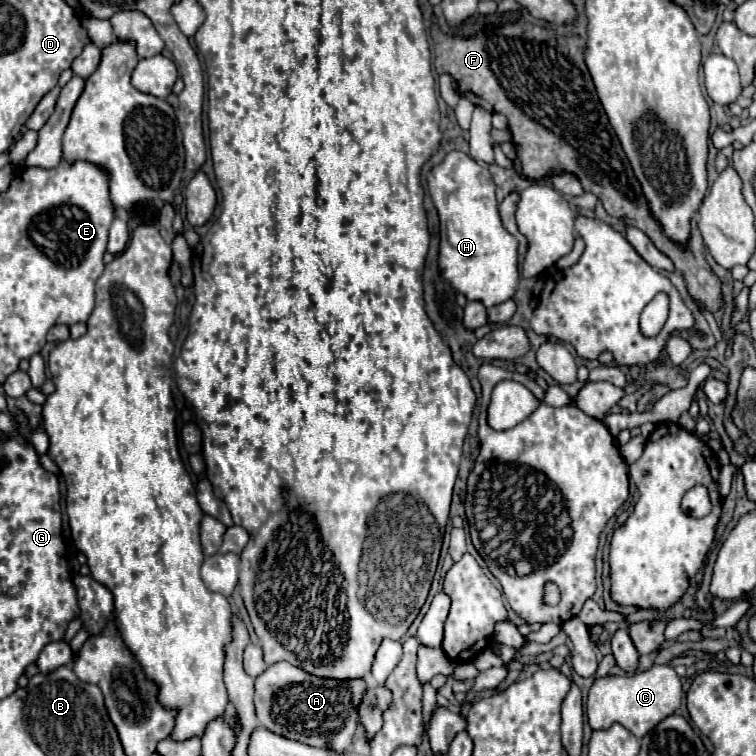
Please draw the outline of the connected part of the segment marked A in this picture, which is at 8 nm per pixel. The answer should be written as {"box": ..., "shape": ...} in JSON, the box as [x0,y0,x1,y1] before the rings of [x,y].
{"box":[256,662,364,754],"shape":[[[288,662],[268,666],[264,674],[256,678],[256,716],[260,726],[286,736],[290,740],[314,746],[332,748],[344,754],[358,726],[358,704],[362,700],[364,680],[326,680],[312,676]]]}

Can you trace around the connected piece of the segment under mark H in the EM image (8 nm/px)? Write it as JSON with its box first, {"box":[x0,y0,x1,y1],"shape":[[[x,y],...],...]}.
{"box":[428,152,518,308],"shape":[[[450,152],[442,164],[432,168],[428,174],[428,190],[432,202],[440,216],[440,272],[452,284],[454,290],[462,292],[468,300],[478,300],[486,308],[502,304],[510,300],[518,286],[518,262],[516,262],[516,240],[514,236],[502,226],[498,214],[498,202],[494,196],[494,182],[486,166],[480,166],[476,160],[466,156],[464,152]]]}

